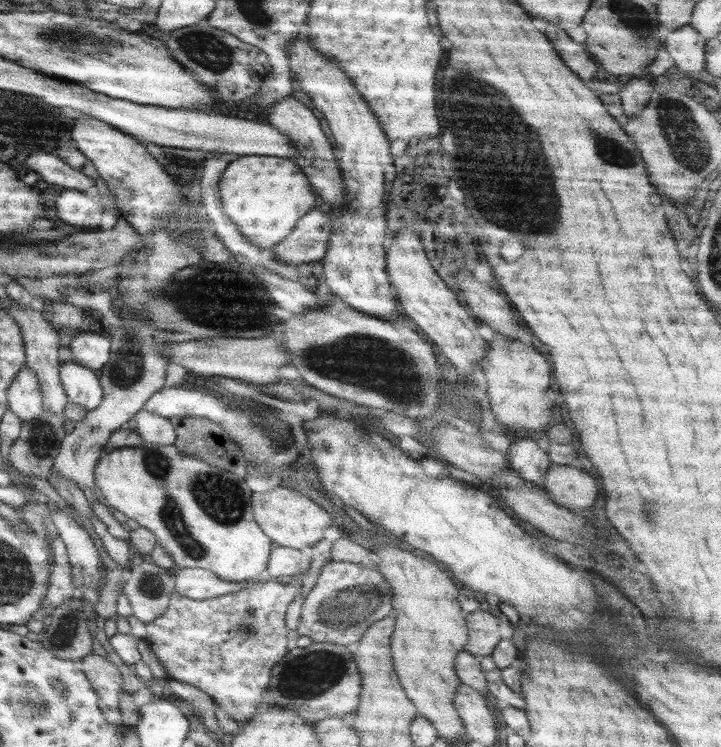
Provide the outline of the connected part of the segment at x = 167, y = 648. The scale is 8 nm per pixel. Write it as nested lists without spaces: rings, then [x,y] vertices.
[[[306,572],[297,574],[288,584],[283,584],[279,578],[272,578],[268,582],[258,582],[244,590],[206,600],[192,600],[174,591],[162,616],[146,623],[144,640],[168,672],[168,678],[202,689],[236,722],[247,725],[248,720],[263,707],[262,694],[270,684],[273,666],[289,651],[286,646],[289,629],[285,624],[285,614],[289,603],[300,592],[304,576]]]

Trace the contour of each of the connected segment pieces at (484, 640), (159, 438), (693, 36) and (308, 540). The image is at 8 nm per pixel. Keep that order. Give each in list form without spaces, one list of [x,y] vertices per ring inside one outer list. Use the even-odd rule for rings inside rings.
[[[481,609],[465,615],[468,640],[463,650],[480,660],[490,656],[495,644],[501,639],[498,631],[498,617]]]
[[[142,408],[133,417],[137,422],[136,433],[142,438],[144,445],[172,445],[176,441],[174,426],[168,418],[152,414]]]
[[[689,24],[679,29],[671,31],[663,44],[668,51],[668,54],[673,58],[672,62],[678,66],[680,72],[686,72],[688,76],[704,70],[705,66],[705,38],[695,31],[693,26]]]
[[[280,487],[264,494],[256,493],[251,496],[251,505],[258,527],[275,546],[308,551],[322,540],[324,532],[332,525],[332,515],[329,512],[292,488]]]

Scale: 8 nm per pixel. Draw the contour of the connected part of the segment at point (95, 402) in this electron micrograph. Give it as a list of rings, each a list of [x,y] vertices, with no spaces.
[[[69,360],[60,365],[59,377],[68,403],[76,404],[87,412],[100,405],[103,390],[96,371]]]

